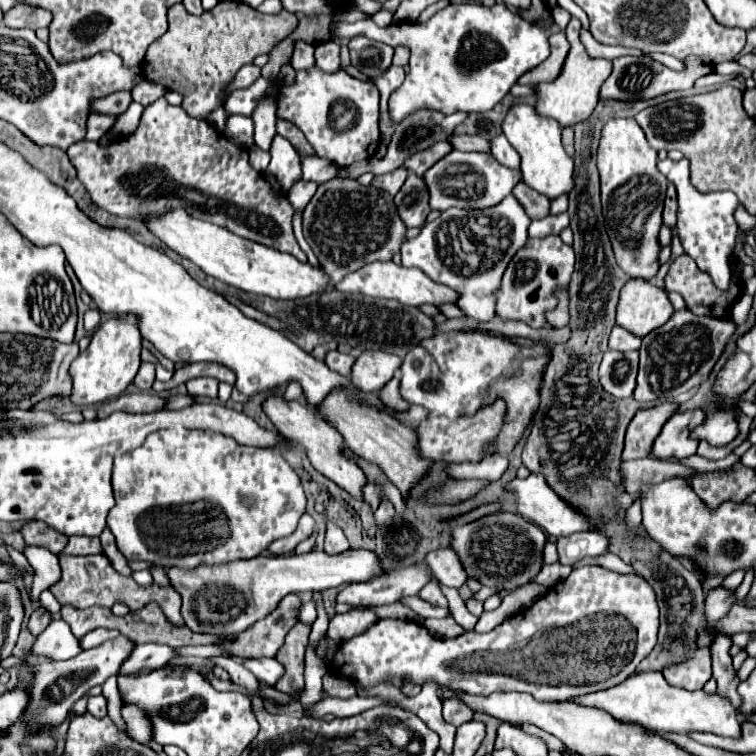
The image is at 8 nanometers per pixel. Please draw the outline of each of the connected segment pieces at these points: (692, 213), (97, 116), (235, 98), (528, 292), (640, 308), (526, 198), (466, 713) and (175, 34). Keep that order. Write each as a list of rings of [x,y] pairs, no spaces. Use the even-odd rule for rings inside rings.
[[[666,158],[658,161],[659,171],[675,185],[677,199],[679,199],[679,211],[677,211],[677,235],[683,243],[685,253],[697,263],[701,271],[705,271],[717,289],[727,291],[731,283],[731,255],[735,253],[737,243],[737,221],[733,217],[739,201],[733,193],[705,193],[701,195],[697,189],[693,189],[689,181],[689,159],[682,158],[681,161],[671,161]]]
[[[91,113],[89,123],[87,123],[87,139],[89,141],[99,141],[111,127],[115,125],[115,117],[111,115],[101,115],[101,113]]]
[[[315,65],[311,69],[297,71],[291,85],[281,85],[261,76],[251,87],[233,91],[225,103],[225,109],[229,115],[239,113],[251,117],[257,101],[267,95],[277,103],[277,117],[297,125],[319,157],[325,157],[339,167],[349,167],[355,161],[367,161],[375,155],[381,141],[380,94],[373,81],[355,79],[341,69],[335,73],[325,73]]]
[[[547,235],[543,239],[527,239],[527,243],[511,259],[501,291],[497,291],[497,315],[501,319],[521,319],[531,327],[545,327],[545,311],[555,307],[555,287],[565,287],[571,279],[575,265],[575,253],[571,245],[565,245],[559,235]]]
[[[633,279],[621,289],[617,307],[617,325],[637,337],[649,335],[653,329],[665,325],[675,313],[667,293],[649,281]]]
[[[523,181],[515,185],[513,195],[517,197],[517,201],[521,201],[521,205],[525,207],[525,211],[531,219],[541,219],[541,217],[549,215],[551,201],[545,195],[541,195],[541,193],[533,191],[531,187],[527,187]]]
[[[451,699],[449,703],[443,703],[443,719],[455,727],[467,723],[469,719],[473,719],[473,711],[469,711],[469,707],[465,707],[463,703],[457,703],[457,699]]]
[[[219,1],[215,9],[205,11],[201,17],[189,15],[183,7],[183,3],[177,3],[169,9],[169,29],[167,33],[157,39],[143,61],[143,71],[149,81],[165,85],[169,91],[179,91],[183,99],[183,109],[195,117],[205,119],[213,109],[219,107],[219,99],[223,89],[233,81],[235,73],[247,65],[253,63],[257,55],[269,53],[281,39],[285,39],[293,29],[297,27],[297,17],[289,11],[281,11],[281,15],[263,15],[257,9],[251,9],[243,1]]]

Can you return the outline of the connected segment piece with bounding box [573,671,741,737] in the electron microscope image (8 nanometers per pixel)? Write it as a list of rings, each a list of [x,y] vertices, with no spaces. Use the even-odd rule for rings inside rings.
[[[639,671],[633,673],[625,683],[617,687],[581,695],[573,699],[585,707],[597,707],[609,713],[613,719],[621,723],[637,723],[647,731],[673,731],[673,733],[693,733],[693,731],[711,731],[715,735],[737,737],[741,735],[741,723],[737,721],[737,711],[721,699],[721,695],[707,695],[701,691],[685,691],[679,687],[671,687],[665,683],[665,677],[659,671]]]

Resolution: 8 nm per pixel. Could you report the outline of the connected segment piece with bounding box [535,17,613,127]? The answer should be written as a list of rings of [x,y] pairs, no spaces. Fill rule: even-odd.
[[[573,17],[567,25],[567,39],[571,43],[571,51],[567,55],[567,61],[565,61],[565,67],[561,71],[561,75],[557,77],[557,81],[553,83],[541,83],[541,87],[537,87],[537,111],[541,115],[549,115],[553,117],[555,121],[561,123],[561,127],[571,127],[575,123],[579,123],[581,119],[587,119],[597,101],[599,101],[599,91],[601,91],[601,85],[605,83],[605,79],[611,75],[613,71],[613,65],[609,59],[595,59],[591,57],[583,43],[579,41],[579,31],[581,31],[581,23]]]

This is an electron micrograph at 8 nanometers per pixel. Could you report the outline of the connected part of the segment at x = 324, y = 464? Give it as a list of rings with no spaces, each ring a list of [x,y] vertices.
[[[269,393],[263,401],[263,411],[265,415],[271,419],[271,423],[277,427],[277,431],[293,441],[297,441],[305,451],[307,451],[307,457],[311,461],[311,465],[323,473],[327,479],[331,479],[333,483],[337,483],[341,489],[345,489],[347,493],[351,493],[353,497],[357,499],[363,499],[361,497],[361,487],[367,483],[367,477],[363,475],[363,471],[355,465],[355,461],[349,461],[341,455],[341,447],[345,445],[341,433],[335,431],[335,427],[331,427],[325,419],[317,417],[317,413],[313,413],[303,399],[299,401],[285,401],[283,395],[277,395],[277,393]]]

